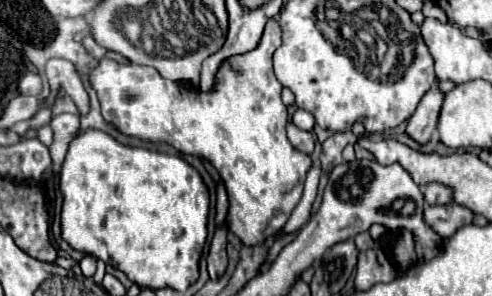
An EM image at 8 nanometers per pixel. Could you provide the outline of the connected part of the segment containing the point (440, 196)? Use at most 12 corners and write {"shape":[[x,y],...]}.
{"shape":[[430,183],[424,189],[428,205],[446,205],[452,191],[446,185]]}

